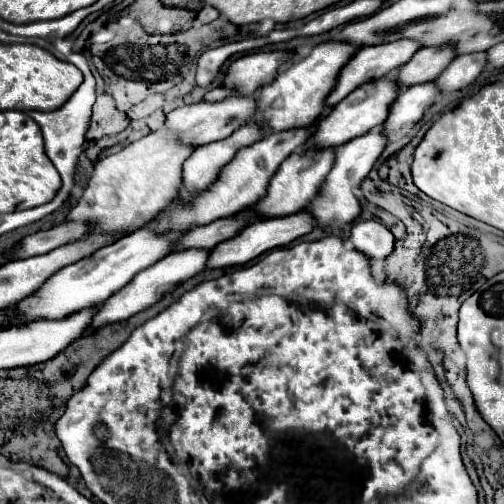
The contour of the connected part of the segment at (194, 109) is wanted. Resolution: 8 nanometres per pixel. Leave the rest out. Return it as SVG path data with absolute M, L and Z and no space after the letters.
M233 95L229 99L223 99L223 101L213 101L213 103L201 101L201 103L195 103L195 105L185 105L181 109L175 109L175 111L171 111L167 115L165 127L171 129L171 131L181 133L181 137L187 143L205 145L205 143L211 143L211 141L229 137L235 129L239 129L247 121L251 121L255 113L257 113L255 97L237 97L237 95Z

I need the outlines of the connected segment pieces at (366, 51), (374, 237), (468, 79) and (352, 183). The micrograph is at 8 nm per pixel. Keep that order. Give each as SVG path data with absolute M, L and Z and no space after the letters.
M399 39L399 41L383 43L377 47L363 47L341 69L337 85L325 105L329 103L337 105L361 83L369 83L369 79L385 77L397 67L403 67L419 49L421 49L421 43L417 43L415 39Z
M357 221L351 229L351 241L357 251L371 259L385 259L393 251L393 233L379 221Z
M469 53L459 55L439 77L437 83L441 83L441 93L453 93L457 89L463 89L471 85L487 67L487 53Z
M375 127L371 129L369 133L357 137L357 139L351 139L349 143L341 145L337 149L337 159L335 159L335 165L333 169L329 171L327 179L323 181L323 189L319 191L319 195L305 207L317 221L319 227L325 227L329 221L333 219L341 219L341 221L347 221L351 223L359 213L361 213L361 207L359 207L359 201L357 197L353 195L353 189L361 185L361 181L369 175L369 171L373 169L373 165L377 163L377 159L383 155L385 147L389 145L389 137L381 131L381 127Z

